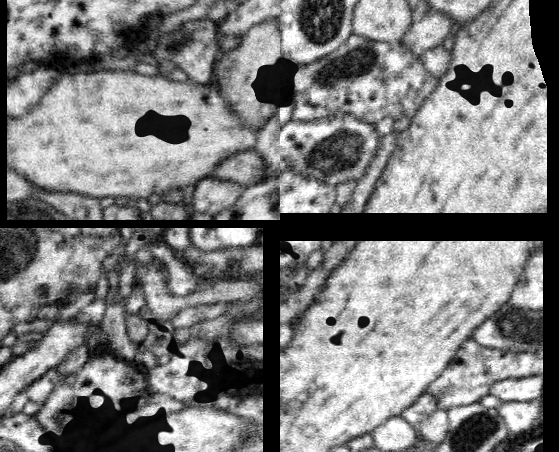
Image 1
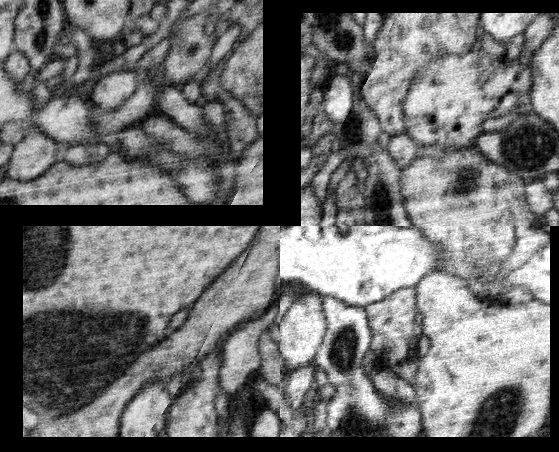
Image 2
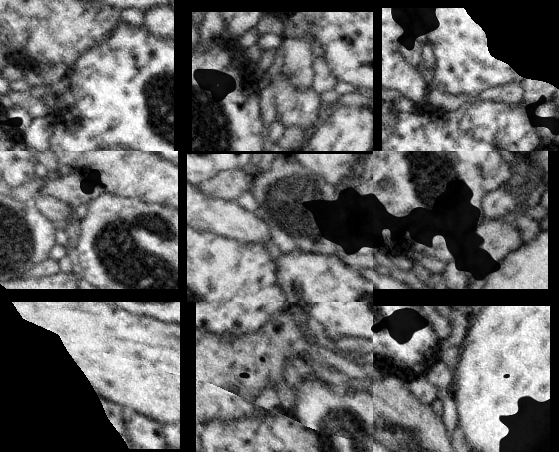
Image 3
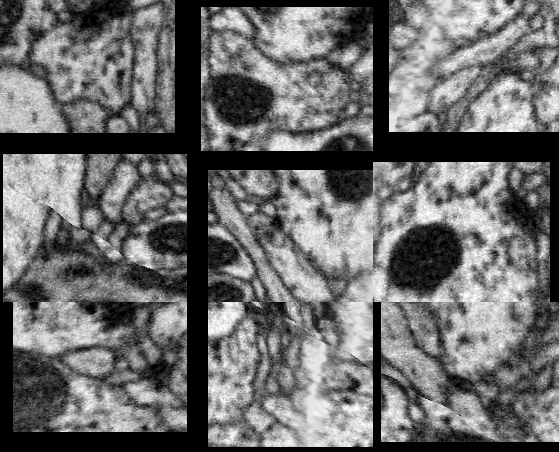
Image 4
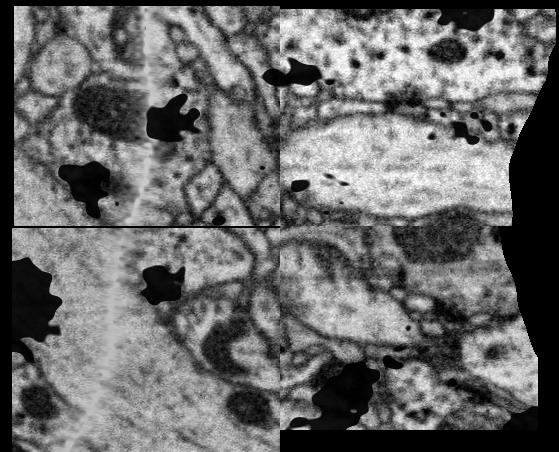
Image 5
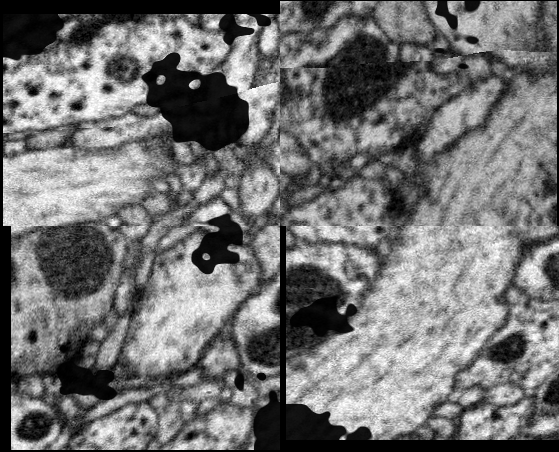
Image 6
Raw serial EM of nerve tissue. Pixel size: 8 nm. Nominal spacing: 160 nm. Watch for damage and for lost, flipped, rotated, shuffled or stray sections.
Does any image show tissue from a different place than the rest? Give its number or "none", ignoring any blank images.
2

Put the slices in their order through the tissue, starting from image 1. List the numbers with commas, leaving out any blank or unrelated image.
1, 5, 6, 3, 4

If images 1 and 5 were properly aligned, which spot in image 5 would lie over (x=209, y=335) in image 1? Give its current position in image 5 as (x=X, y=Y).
(x=263, y=359)

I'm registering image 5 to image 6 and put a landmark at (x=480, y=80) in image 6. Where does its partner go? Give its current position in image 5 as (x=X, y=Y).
(x=19, y=145)

